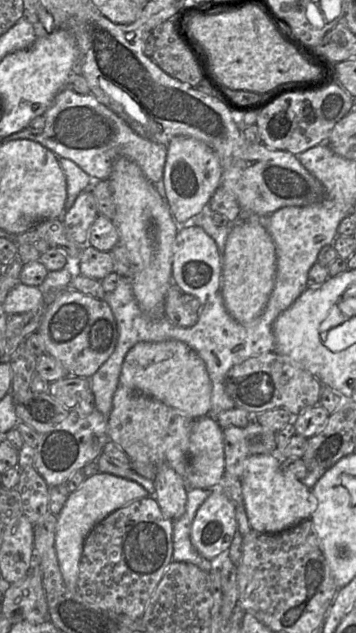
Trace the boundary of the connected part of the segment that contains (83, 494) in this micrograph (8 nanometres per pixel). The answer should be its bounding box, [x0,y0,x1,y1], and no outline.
[55,472,148,590]

